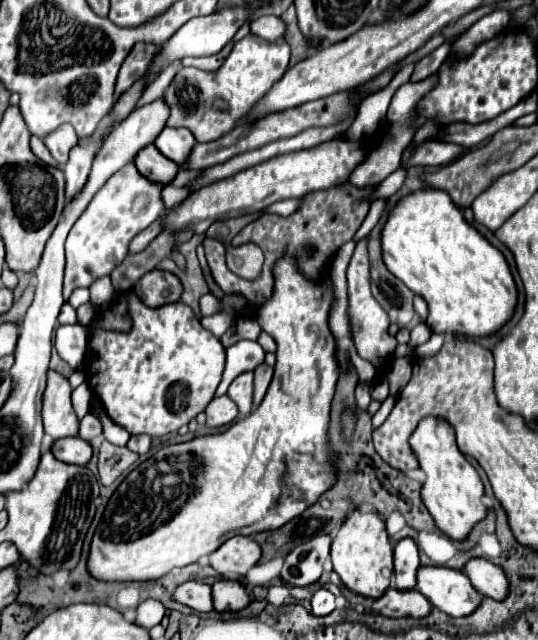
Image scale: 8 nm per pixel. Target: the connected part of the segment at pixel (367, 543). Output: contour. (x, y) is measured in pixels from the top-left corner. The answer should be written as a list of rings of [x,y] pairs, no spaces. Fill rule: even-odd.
[[[354,509],[334,537],[330,557],[334,571],[350,591],[376,599],[390,587],[388,571],[392,571],[392,543],[388,539],[386,525],[376,511],[362,513],[360,509]]]

